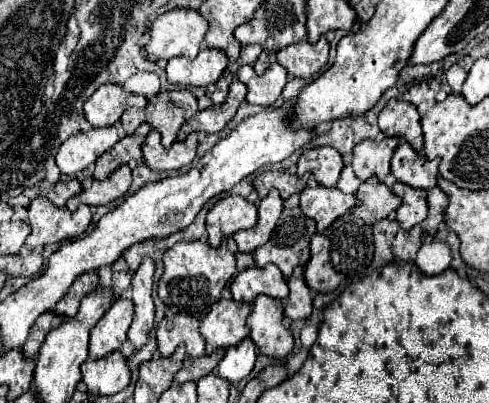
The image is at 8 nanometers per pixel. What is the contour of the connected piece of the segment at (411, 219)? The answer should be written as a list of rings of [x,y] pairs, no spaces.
[[[397,181],[391,191],[403,201],[401,207],[395,211],[395,219],[403,229],[411,229],[427,217],[427,193],[423,189],[413,189]]]

